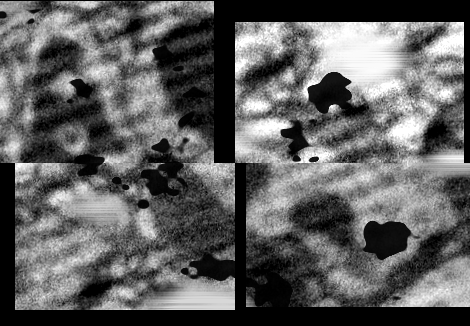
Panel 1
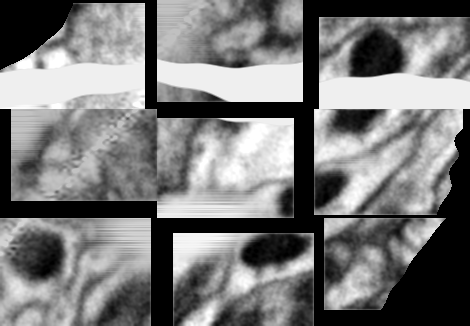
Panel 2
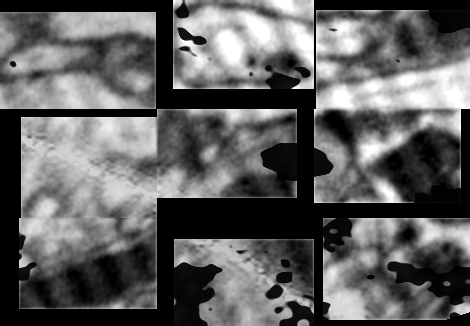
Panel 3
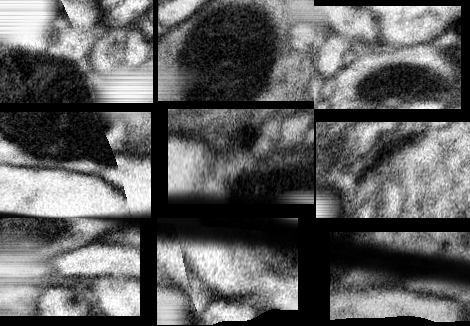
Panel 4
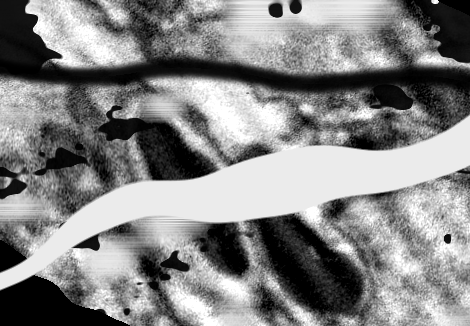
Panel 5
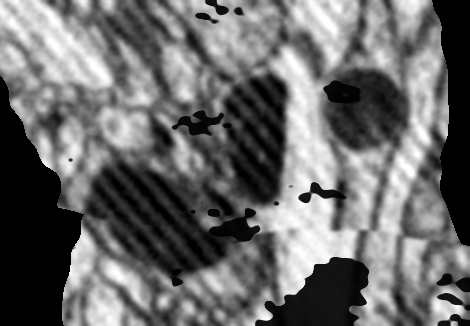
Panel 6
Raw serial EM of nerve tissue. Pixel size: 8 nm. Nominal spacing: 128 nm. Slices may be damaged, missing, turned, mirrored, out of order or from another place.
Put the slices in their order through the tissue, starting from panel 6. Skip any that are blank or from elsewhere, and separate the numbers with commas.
6, 4, 3, 2, 5, 1

